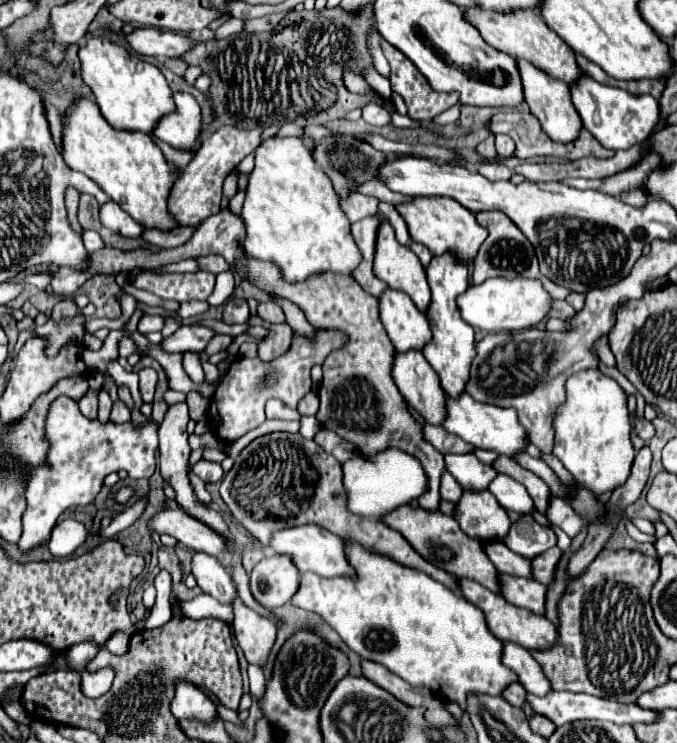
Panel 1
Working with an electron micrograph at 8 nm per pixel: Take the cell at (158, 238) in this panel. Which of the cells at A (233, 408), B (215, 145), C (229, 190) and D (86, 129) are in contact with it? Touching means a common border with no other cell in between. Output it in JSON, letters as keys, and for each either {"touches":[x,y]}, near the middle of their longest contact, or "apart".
{"A":"apart","B":{"touches":[186,227]},"C":"apart","D":{"touches":[160,228]}}

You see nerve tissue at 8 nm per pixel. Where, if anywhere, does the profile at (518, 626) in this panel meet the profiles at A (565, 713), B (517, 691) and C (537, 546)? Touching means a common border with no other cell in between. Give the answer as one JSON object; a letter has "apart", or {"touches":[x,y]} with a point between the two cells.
{"A":"apart","B":"apart","C":"apart"}

